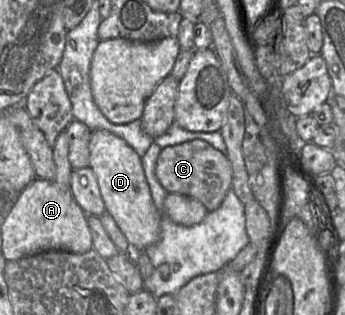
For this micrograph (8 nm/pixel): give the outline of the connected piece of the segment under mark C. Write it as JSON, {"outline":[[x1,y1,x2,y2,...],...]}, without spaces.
{"outline":[[201,139,162,148,157,158,155,175,168,193,198,200,209,212,220,207,232,188,232,165,229,159]]}

